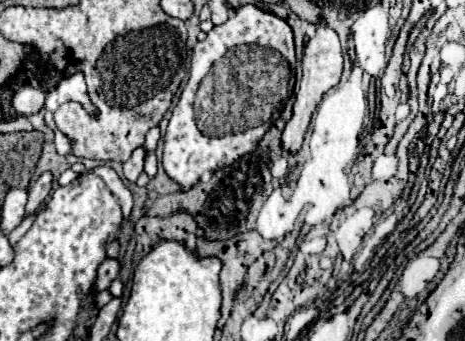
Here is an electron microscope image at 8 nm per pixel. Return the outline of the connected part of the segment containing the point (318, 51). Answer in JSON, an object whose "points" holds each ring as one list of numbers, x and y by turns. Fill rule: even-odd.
{"points":[[321,19,317,23,317,33,315,37,311,37,305,45,305,53,301,59,301,67,303,67,303,77,301,77,301,87,299,93,295,97,295,105,293,105,293,117,287,123,285,131,283,131,283,147,289,151,299,151,303,137,307,133,311,115,315,111,315,107,319,105,321,97,325,95,325,91,329,91,331,87,335,87,341,81,341,73,343,73,343,51,341,51,341,43,339,37,333,29,329,29,327,21]]}

